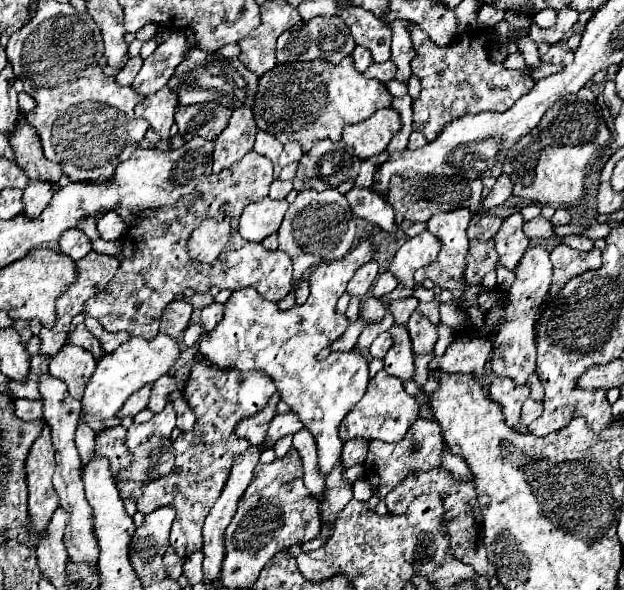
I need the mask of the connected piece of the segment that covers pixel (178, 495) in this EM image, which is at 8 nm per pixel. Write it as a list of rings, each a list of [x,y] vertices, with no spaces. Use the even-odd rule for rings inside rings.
[[[199,360],[193,364],[187,384],[183,388],[183,396],[197,416],[195,428],[191,432],[179,434],[179,438],[173,442],[173,450],[175,450],[173,470],[165,476],[149,480],[143,486],[143,496],[137,500],[137,510],[141,514],[149,514],[149,512],[153,512],[161,506],[169,506],[169,504],[177,510],[177,518],[175,518],[173,530],[171,530],[171,546],[183,558],[195,550],[201,550],[203,522],[205,522],[209,510],[213,508],[215,500],[219,498],[219,494],[229,478],[233,462],[241,454],[245,454],[245,450],[251,446],[247,440],[237,438],[237,434],[235,434],[237,422],[243,420],[243,418],[239,418],[239,412],[255,414],[255,412],[259,412],[259,398],[271,398],[275,394],[273,382],[263,378],[263,384],[259,384],[259,378],[255,378],[255,374],[245,372],[243,380],[239,382],[239,392],[243,386],[251,384],[251,390],[255,390],[255,394],[251,394],[251,402],[247,402],[245,408],[241,408],[241,406],[237,408],[237,404],[231,406],[231,402],[227,402],[227,378],[231,378],[231,374],[235,374],[235,370],[223,370],[219,366],[207,364],[205,360]]]

